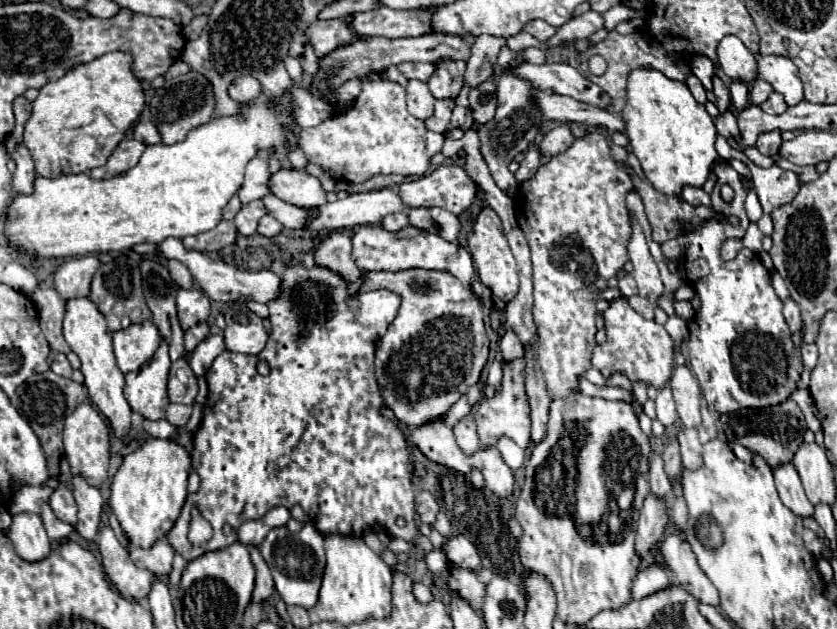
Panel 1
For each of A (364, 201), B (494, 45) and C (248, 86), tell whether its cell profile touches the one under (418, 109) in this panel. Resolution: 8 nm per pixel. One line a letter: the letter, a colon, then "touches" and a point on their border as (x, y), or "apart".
A: apart
B: apart
C: apart

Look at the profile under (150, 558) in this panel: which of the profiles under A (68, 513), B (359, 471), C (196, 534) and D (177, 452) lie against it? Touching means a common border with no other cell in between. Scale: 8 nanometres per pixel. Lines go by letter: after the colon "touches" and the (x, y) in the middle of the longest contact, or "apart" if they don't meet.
A: apart
B: touches (170, 544)
C: apart
D: touches (146, 548)

